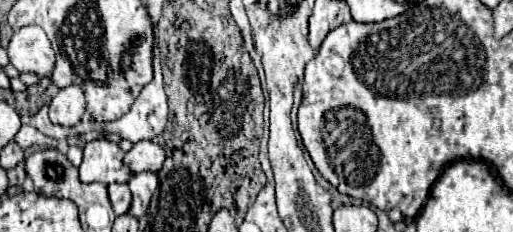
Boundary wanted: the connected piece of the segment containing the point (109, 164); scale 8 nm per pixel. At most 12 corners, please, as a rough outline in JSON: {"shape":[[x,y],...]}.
{"shape":[[110,140],[84,146],[80,180],[120,184],[132,172]]}

